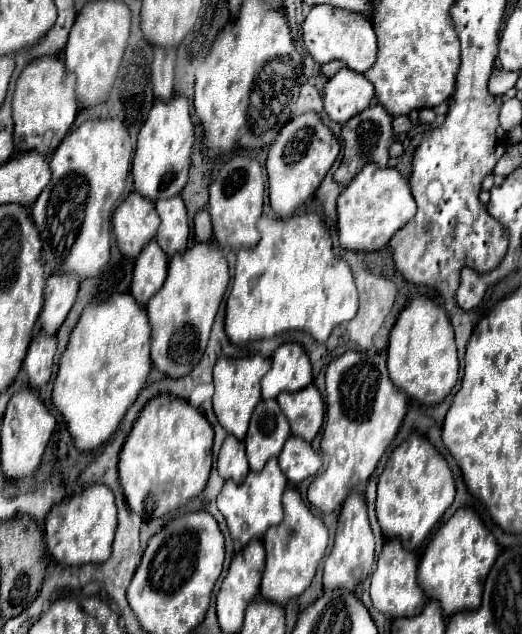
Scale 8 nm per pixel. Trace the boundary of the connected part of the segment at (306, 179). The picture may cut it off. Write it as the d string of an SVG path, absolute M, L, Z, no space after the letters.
M303 114L289 120L277 140L271 144L267 156L267 174L269 174L269 198L271 208L279 218L289 218L301 204L305 204L333 166L339 156L339 142L333 132L321 122L317 114Z

